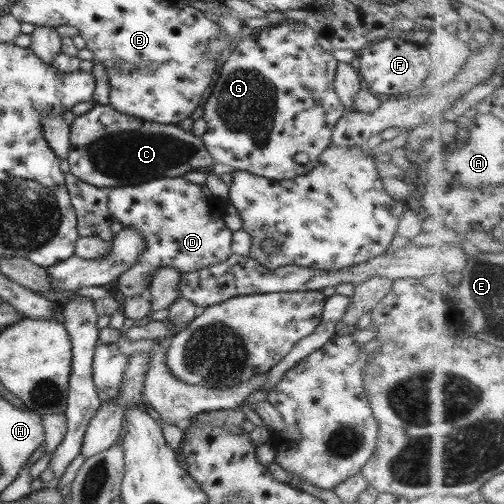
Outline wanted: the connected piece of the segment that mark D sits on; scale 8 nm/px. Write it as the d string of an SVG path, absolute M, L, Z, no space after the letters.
M179 176L177 178L158 178L151 179L149 182L144 182L143 184L137 184L135 186L121 186L117 185L114 187L109 187L107 189L107 206L110 217L113 221L118 222L124 228L130 226L133 230L136 230L143 239L143 250L139 253L139 256L135 259L133 265L131 265L125 272L122 272L115 280L117 282L117 290L123 294L124 299L129 299L132 296L141 296L145 292L148 292L148 282L145 278L149 276L150 270L158 268L158 266L169 266L176 268L178 273L187 274L188 272L193 272L195 270L201 270L201 268L207 268L212 264L217 264L218 262L223 262L230 255L230 240L231 231L225 227L223 223L224 207L223 199L220 197L213 196L211 193L207 193L207 188L204 185L195 185L187 182L183 177Z

